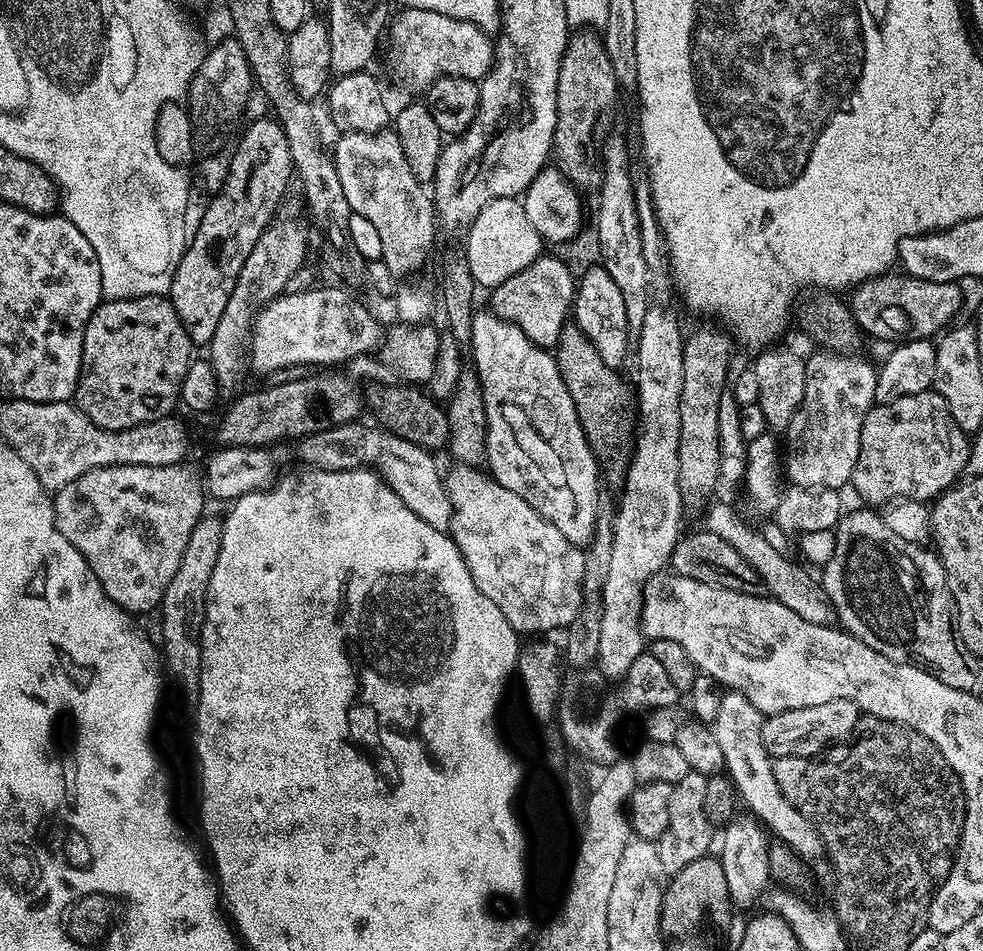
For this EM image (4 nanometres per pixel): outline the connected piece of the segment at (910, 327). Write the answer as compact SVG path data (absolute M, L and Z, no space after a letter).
M907 274L892 275L871 276L851 289L852 316L861 333L873 332L878 339L891 342L927 340L943 333L957 319L956 312L961 311L959 283L930 282Z

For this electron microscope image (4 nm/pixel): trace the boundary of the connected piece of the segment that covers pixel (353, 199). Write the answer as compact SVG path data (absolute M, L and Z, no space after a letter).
M394 130L383 132L346 132L334 147L334 159L338 170L338 179L342 182L342 194L346 194L346 202L350 202L353 212L362 214L376 227L382 241L382 260L386 262L386 270L390 270L397 278L416 274L428 260L428 247L436 240L438 221L434 209L434 200L425 185L410 170L410 162L406 158L406 150L402 150L402 142Z

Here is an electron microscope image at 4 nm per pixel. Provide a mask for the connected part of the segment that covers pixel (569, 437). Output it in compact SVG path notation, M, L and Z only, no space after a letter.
M476 310L472 316L470 354L476 377L480 380L480 393L484 396L487 471L493 480L506 486L506 490L514 490L518 498L530 502L530 506L534 506L542 518L554 522L554 526L558 526L558 530L562 530L564 537L572 544L588 546L595 533L596 517L602 511L599 484L601 465L582 430L578 410L574 410L574 398L570 398L570 390L566 390L566 382L562 382L555 355L549 349L539 348L530 342L530 338L526 338L518 326L498 318L490 310Z

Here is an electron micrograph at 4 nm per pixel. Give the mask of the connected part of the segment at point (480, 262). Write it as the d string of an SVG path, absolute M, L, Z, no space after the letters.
M517 197L498 198L490 201L474 218L474 222L466 229L468 248L466 255L470 274L481 289L497 288L506 278L518 274L518 270L526 270L530 262L534 262L542 254L542 241L538 230L530 226L530 218L526 218L523 203Z

